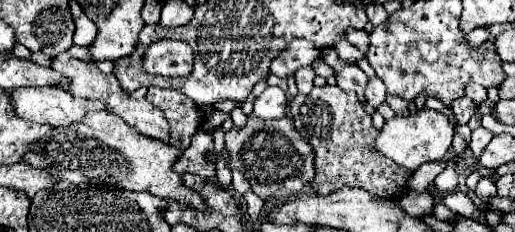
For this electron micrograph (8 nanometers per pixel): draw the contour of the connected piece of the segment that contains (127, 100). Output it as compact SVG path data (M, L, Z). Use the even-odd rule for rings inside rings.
M62 53L60 57L54 57L52 69L56 69L58 73L62 73L64 77L68 77L72 81L66 87L66 89L70 89L72 95L84 97L84 99L90 99L90 101L106 103L110 113L116 113L118 117L122 117L128 125L136 127L142 135L152 137L152 139L160 139L162 143L168 143L168 139L170 139L170 125L168 125L164 113L160 113L160 109L150 105L146 99L132 99L130 95L126 95L114 75L104 75L94 63L84 63L80 59L74 59L74 57L70 57L70 53Z

